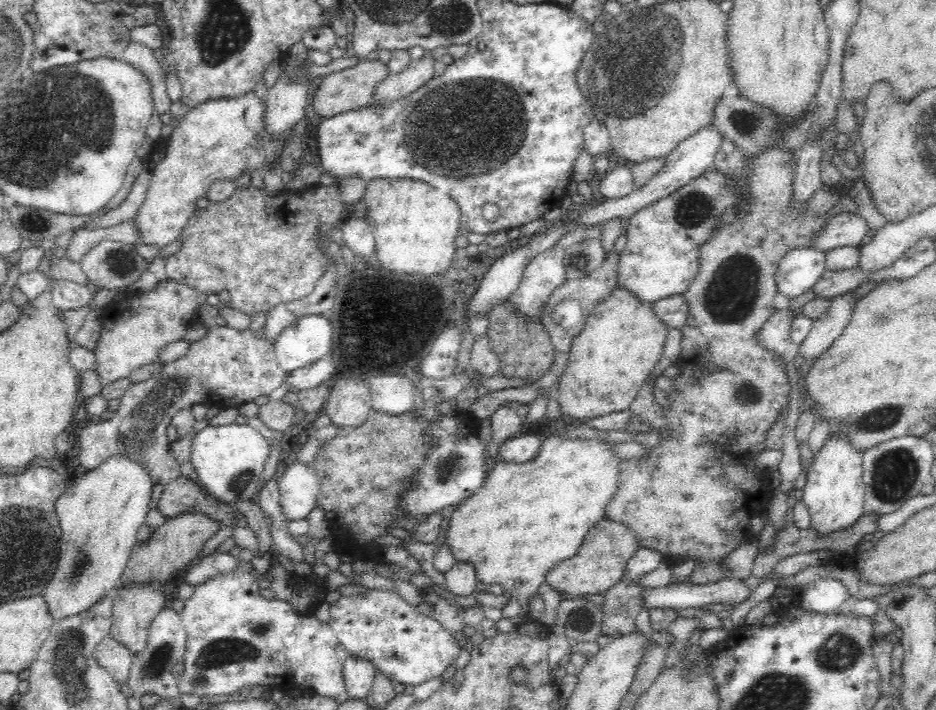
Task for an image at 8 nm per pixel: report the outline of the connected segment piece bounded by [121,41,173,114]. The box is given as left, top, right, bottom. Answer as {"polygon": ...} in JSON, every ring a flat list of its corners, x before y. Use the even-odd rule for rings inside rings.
{"polygon":[[130,41,122,52,121,60,129,62,148,79,151,86,151,97,153,98,153,110,161,114,170,112,173,100,166,93,163,71,152,52,151,48,139,42]]}

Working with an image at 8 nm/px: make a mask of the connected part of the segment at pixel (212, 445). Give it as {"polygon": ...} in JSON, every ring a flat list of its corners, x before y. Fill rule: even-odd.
{"polygon":[[231,421,226,425,208,426,201,432,193,433,192,437,190,462,197,473,197,480,207,488,210,496,234,505,240,500,251,500,253,495,258,495,264,464,271,450,266,438,258,430,248,424]]}

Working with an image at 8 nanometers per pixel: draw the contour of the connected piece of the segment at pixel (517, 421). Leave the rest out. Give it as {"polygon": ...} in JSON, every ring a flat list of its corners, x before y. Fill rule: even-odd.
{"polygon":[[501,405,491,414,488,422,492,426,492,441,488,448,495,453,506,440,524,431,524,419,515,409]]}

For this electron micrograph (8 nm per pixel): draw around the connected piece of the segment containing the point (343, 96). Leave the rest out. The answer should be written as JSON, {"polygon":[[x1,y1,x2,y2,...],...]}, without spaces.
{"polygon":[[376,56,363,58,355,66,326,74,317,81,314,84,315,93,312,106,324,118,330,118,341,112,348,112,348,110,362,108,370,103,374,88,388,75,388,65,384,64]]}

